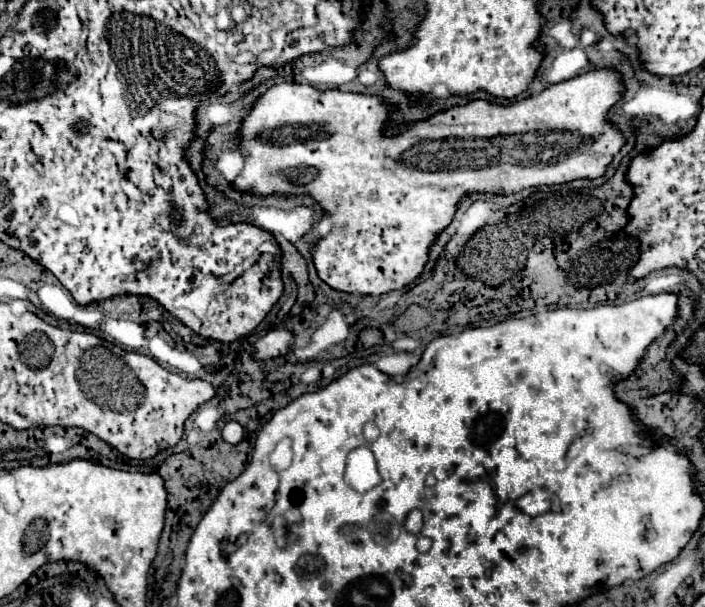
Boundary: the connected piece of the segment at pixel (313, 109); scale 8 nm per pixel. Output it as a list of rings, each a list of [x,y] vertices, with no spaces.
[[[605,67],[605,69],[587,71],[583,75],[577,75],[577,77],[569,79],[569,81],[551,85],[545,91],[541,91],[539,95],[533,95],[533,97],[527,97],[523,101],[509,103],[509,105],[491,105],[491,103],[483,101],[483,99],[477,99],[477,101],[471,101],[467,105],[453,107],[449,111],[437,113],[429,121],[415,123],[403,135],[385,137],[383,135],[383,123],[385,123],[387,115],[393,109],[387,103],[383,103],[383,99],[371,97],[371,95],[361,95],[361,93],[343,93],[343,91],[337,91],[337,89],[319,91],[319,89],[315,89],[311,85],[299,85],[299,83],[279,83],[279,85],[269,87],[263,95],[259,95],[255,99],[255,103],[251,105],[251,111],[239,123],[239,131],[237,131],[239,153],[245,159],[245,167],[235,177],[233,185],[235,185],[237,191],[247,191],[247,193],[257,193],[257,195],[283,195],[283,197],[309,195],[313,201],[317,201],[321,205],[321,209],[325,211],[325,215],[333,221],[331,233],[327,237],[321,237],[311,247],[311,259],[313,259],[317,277],[323,283],[327,283],[331,289],[341,291],[341,293],[379,297],[383,293],[403,289],[403,287],[411,285],[415,279],[421,277],[421,273],[423,273],[423,269],[425,269],[425,265],[429,261],[429,249],[437,241],[437,235],[441,231],[445,231],[447,225],[453,221],[455,211],[457,211],[457,203],[459,203],[461,197],[473,195],[473,193],[511,195],[511,193],[519,193],[519,191],[529,189],[529,187],[565,185],[565,183],[575,181],[575,179],[597,179],[597,177],[603,177],[607,173],[607,167],[611,165],[613,157],[625,145],[623,133],[609,119],[609,111],[613,109],[613,105],[617,105],[621,101],[623,93],[625,93],[625,87],[623,87],[621,73],[615,71],[615,69]]]

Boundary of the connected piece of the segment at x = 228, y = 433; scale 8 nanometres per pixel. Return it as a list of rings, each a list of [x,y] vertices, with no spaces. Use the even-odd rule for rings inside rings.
[[[237,421],[225,423],[225,427],[223,427],[223,439],[225,441],[229,441],[229,443],[235,445],[235,443],[241,443],[243,437],[245,437],[245,429]]]

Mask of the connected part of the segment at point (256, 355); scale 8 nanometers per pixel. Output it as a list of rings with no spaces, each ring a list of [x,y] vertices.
[[[271,329],[253,343],[251,357],[255,361],[269,361],[275,357],[283,357],[291,351],[291,343],[293,333],[289,329]]]

